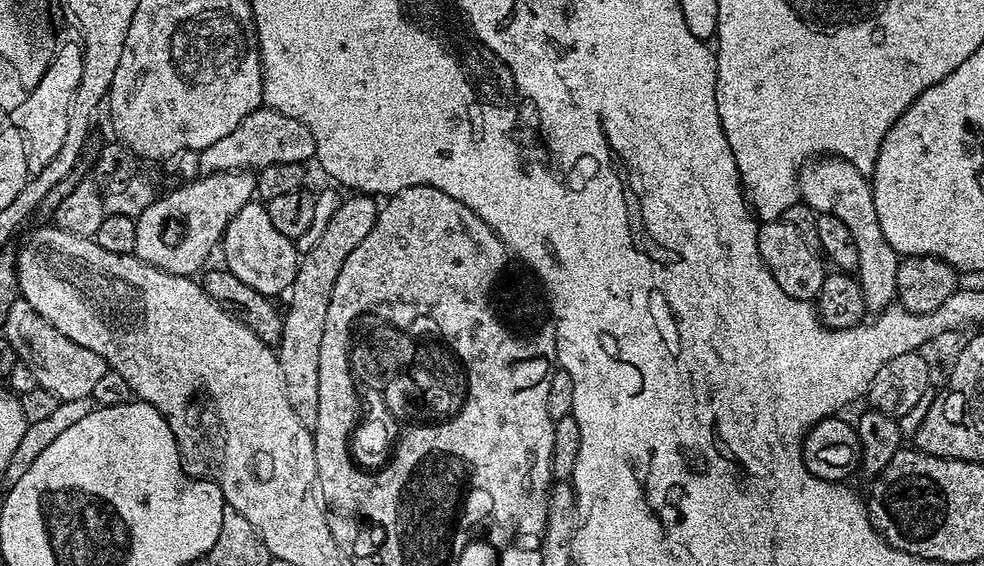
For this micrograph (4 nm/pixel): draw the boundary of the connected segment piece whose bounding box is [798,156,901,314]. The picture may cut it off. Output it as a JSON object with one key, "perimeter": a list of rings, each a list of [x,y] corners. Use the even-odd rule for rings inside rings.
{"perimeter":[[[824,156],[805,163],[798,177],[800,200],[812,205],[817,214],[827,214],[842,221],[842,226],[850,230],[854,246],[858,246],[858,266],[855,277],[860,282],[864,295],[864,306],[869,313],[879,314],[885,308],[893,307],[898,286],[898,266],[901,257],[886,242],[882,226],[878,222],[878,210],[874,210],[874,194],[869,177],[863,176],[850,162],[836,156]]]}

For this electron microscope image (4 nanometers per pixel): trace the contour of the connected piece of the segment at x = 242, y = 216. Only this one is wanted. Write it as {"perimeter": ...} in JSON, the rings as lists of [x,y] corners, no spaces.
{"perimeter":[[[260,202],[242,206],[242,210],[230,218],[222,237],[223,248],[223,267],[232,272],[234,278],[246,282],[246,286],[269,298],[283,297],[291,289],[300,269],[301,253],[296,251],[293,237],[274,230],[267,207]]]}

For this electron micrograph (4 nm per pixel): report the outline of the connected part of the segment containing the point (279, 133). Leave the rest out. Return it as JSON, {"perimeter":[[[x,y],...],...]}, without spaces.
{"perimeter":[[[261,106],[254,109],[226,138],[218,138],[214,146],[206,146],[198,154],[201,173],[210,172],[242,172],[259,170],[266,166],[274,166],[278,162],[294,162],[304,164],[311,161],[316,154],[314,134],[302,122],[294,118],[286,118],[286,114],[275,112],[273,108]]]}

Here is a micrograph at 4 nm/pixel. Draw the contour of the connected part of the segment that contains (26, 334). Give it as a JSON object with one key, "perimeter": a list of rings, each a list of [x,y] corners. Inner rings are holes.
{"perimeter":[[[18,298],[6,317],[6,326],[2,335],[14,346],[19,363],[32,371],[37,385],[56,396],[57,401],[91,397],[94,385],[102,378],[102,374],[110,371],[108,364],[94,350],[86,350],[86,346],[78,346],[78,342],[70,342],[66,334],[58,334],[42,314],[34,310],[23,298]]]}

